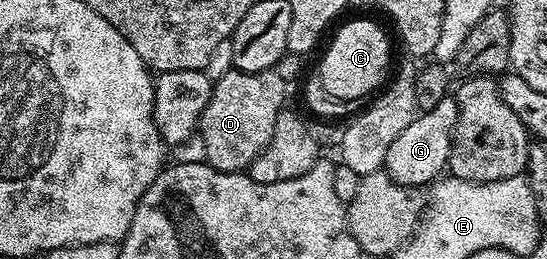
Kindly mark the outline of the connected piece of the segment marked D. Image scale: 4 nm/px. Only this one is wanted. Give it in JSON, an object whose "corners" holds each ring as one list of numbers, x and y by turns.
{"corners":[[229,67,221,78,213,81,211,99,201,116,199,136,203,139,205,161,224,173,240,173,248,170,249,165,271,143,271,135,275,131,275,119,281,110,286,108,285,89,287,82,279,79,276,68,258,73,247,73]]}

